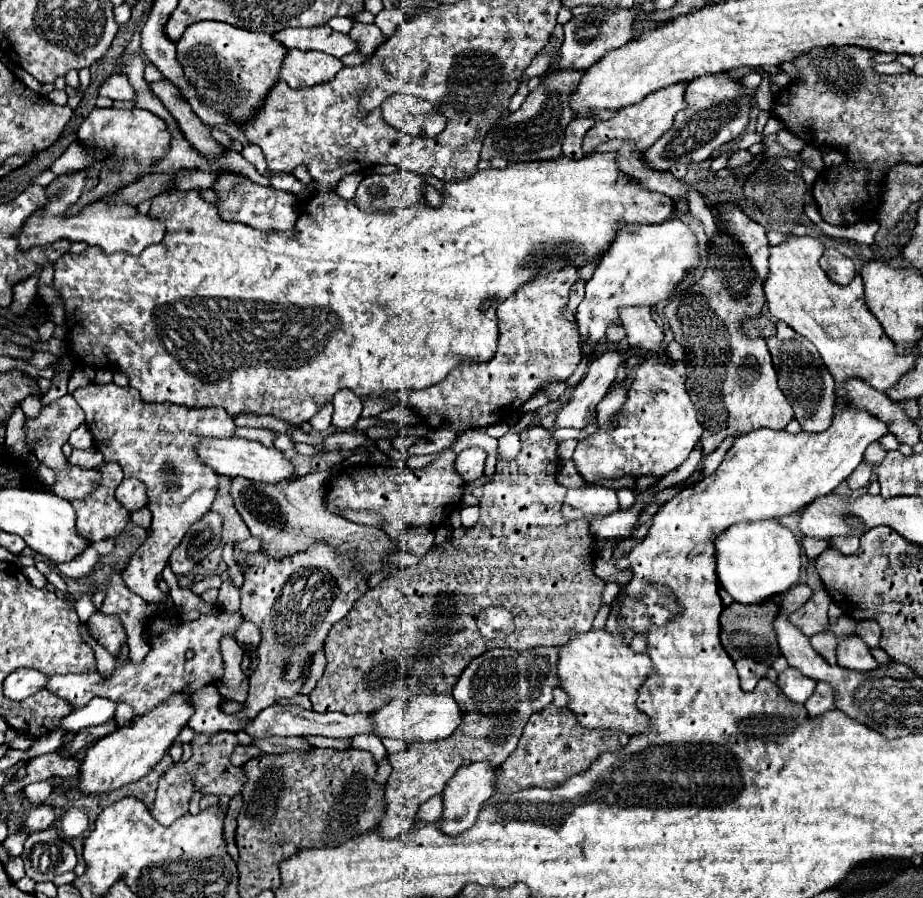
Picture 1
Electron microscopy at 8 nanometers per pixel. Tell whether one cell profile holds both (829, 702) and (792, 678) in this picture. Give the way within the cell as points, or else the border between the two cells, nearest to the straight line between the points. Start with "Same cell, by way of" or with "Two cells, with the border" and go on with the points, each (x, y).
Two cells, with the border (804, 704), (805, 702), (807, 702), (807, 700), (809, 700), (809, 698), (812, 696), (812, 693), (815, 691), (815, 688), (817, 687), (817, 682)

